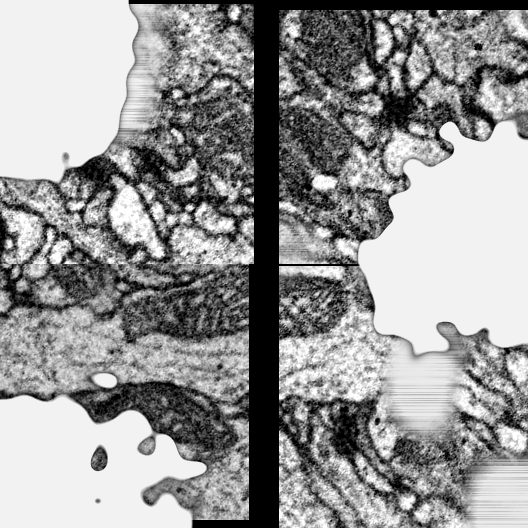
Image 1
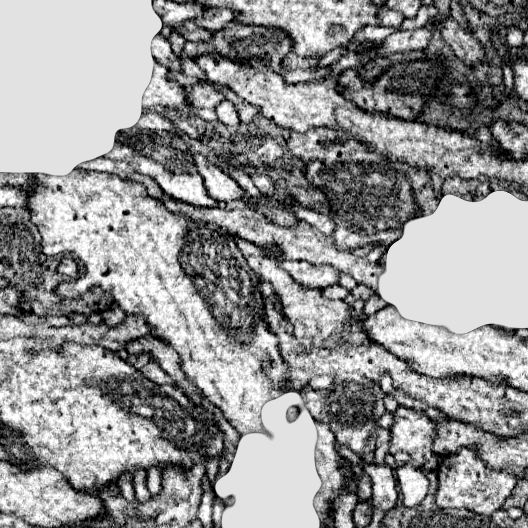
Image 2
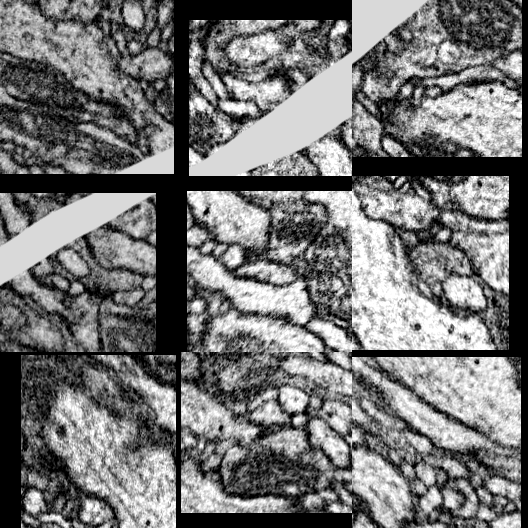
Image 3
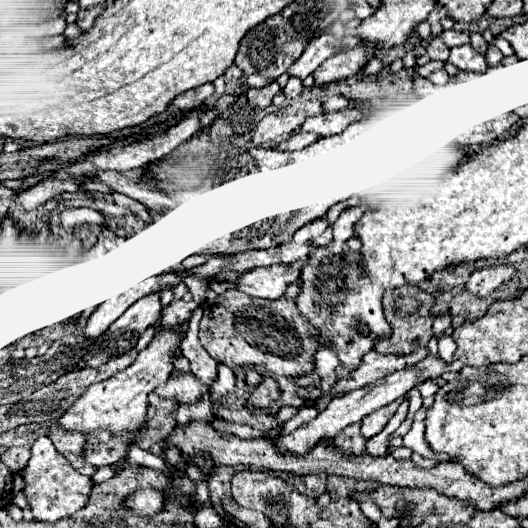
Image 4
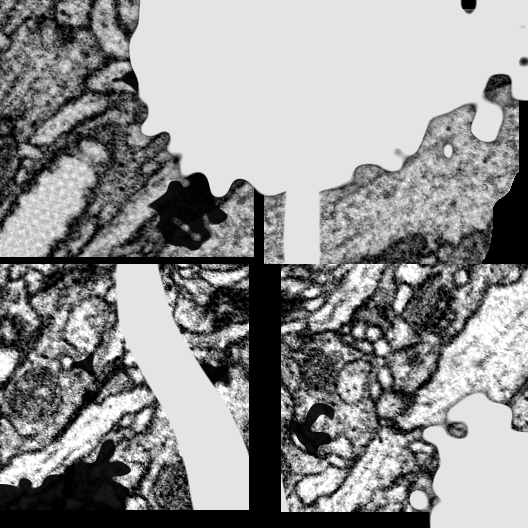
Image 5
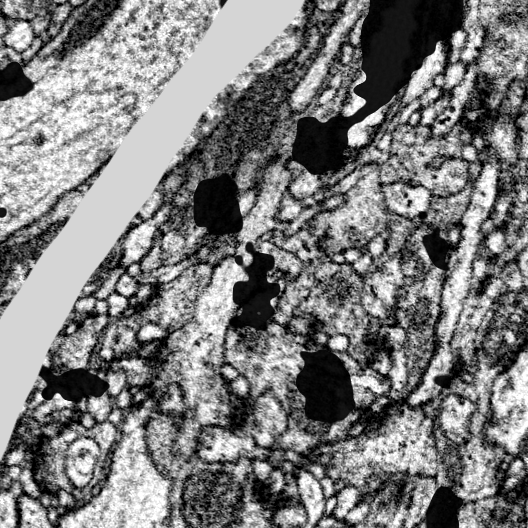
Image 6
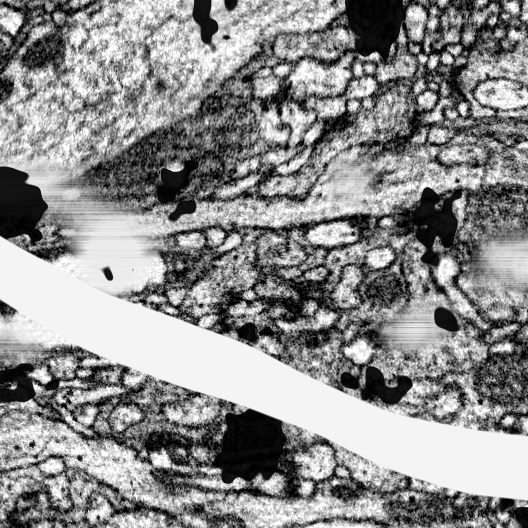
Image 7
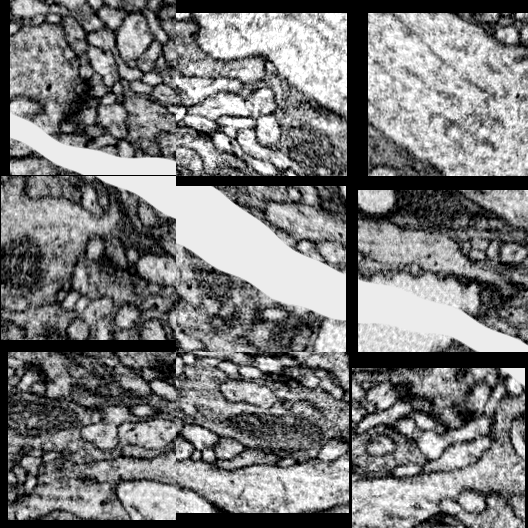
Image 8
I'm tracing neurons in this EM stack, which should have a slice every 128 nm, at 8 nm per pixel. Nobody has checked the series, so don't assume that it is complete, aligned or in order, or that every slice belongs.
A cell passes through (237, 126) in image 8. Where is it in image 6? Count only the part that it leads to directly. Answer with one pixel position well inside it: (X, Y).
(127, 285)

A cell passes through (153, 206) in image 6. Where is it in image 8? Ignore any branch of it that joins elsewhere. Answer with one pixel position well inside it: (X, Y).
(219, 105)

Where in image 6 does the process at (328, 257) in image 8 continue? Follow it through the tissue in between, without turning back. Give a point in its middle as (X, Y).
(306, 184)

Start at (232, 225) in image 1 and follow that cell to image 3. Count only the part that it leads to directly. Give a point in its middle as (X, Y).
(283, 274)

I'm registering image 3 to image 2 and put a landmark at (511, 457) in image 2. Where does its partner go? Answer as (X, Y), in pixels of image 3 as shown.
(40, 31)

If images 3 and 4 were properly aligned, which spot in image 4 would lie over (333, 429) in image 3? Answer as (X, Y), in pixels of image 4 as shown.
(321, 56)

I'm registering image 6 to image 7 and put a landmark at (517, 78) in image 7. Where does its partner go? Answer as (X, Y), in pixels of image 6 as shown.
(58, 481)

